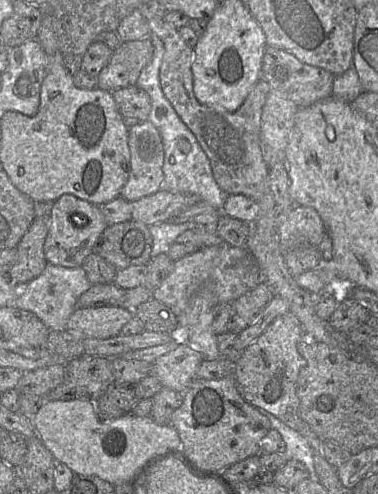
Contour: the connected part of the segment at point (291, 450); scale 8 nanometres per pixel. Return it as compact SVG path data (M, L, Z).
M261 411L268 418L271 429L276 430L282 437L285 443L284 456L286 457L286 461L296 460L303 463L309 472L308 478L315 478L312 449L308 439L270 413Z

